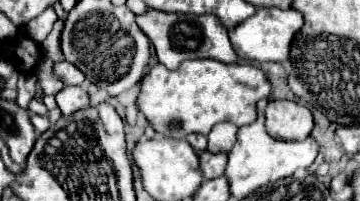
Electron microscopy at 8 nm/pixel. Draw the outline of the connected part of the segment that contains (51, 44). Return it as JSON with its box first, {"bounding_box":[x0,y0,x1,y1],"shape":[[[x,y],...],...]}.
{"bounding_box":[41,18,65,62],"shape":[[[65,18],[58,19],[53,29],[47,36],[46,40],[41,44],[41,50],[44,56],[49,57],[53,62],[61,62],[65,60],[65,57],[60,49],[60,35],[63,29],[63,23]]]}

